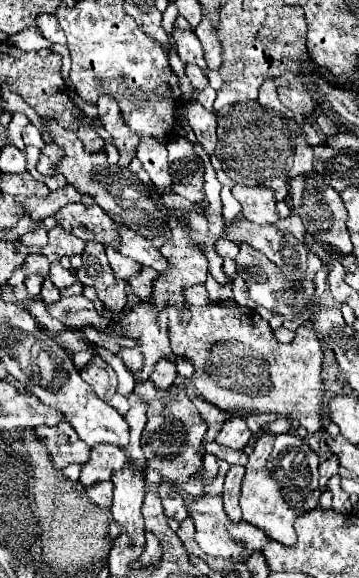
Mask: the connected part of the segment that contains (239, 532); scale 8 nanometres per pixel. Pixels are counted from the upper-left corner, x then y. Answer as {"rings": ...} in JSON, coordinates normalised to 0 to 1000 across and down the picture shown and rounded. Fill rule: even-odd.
{"rings":[[[563,858],[563,862],[552,862],[552,865],[529,865],[529,869],[524,869],[524,893],[535,896],[540,913],[546,913],[540,934],[546,934],[552,945],[557,945],[574,958],[585,958],[585,962],[613,962],[613,965],[680,972],[685,965],[702,962],[708,952],[730,952],[730,948],[747,941],[747,934],[752,934],[730,917],[719,917],[719,913],[702,910],[702,907],[685,907],[685,903],[652,907],[652,903],[630,893],[613,858]],[[657,934],[680,934],[680,948],[674,948]]]}

